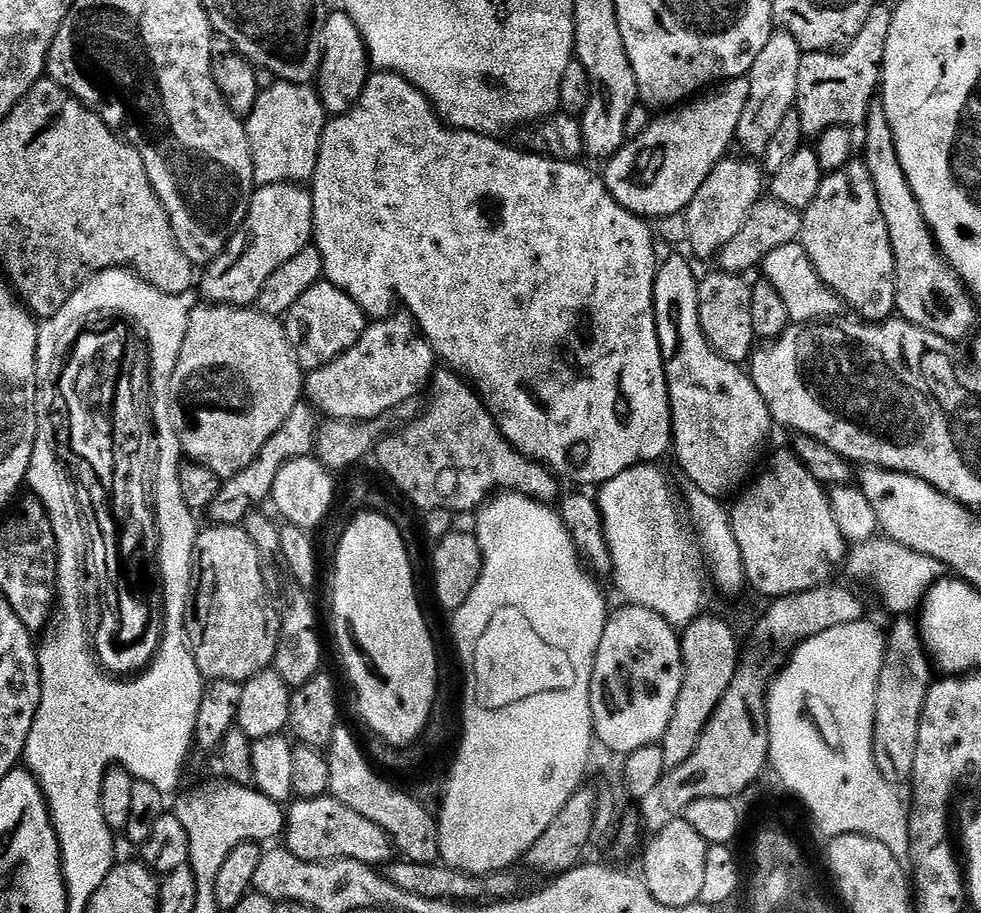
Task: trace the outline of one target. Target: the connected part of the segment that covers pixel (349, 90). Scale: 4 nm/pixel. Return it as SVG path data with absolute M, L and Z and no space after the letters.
M343 10L329 11L322 42L324 53L318 77L320 100L329 117L345 116L347 112L351 112L355 104L360 103L364 88L368 84L370 75L368 47L358 26L354 26L354 18L350 18L350 14Z

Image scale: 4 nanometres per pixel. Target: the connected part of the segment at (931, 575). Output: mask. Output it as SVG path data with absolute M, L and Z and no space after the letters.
M873 538L861 544L852 544L846 556L847 568L854 579L869 584L880 595L881 602L892 611L893 617L915 613L921 607L925 594L946 576L942 562L887 538Z

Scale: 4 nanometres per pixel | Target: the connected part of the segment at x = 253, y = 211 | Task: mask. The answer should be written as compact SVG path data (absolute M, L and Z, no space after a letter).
M299 183L262 185L255 189L240 228L229 238L221 253L203 269L198 292L209 304L232 304L235 308L255 305L262 286L294 254L313 243L314 202L312 193Z

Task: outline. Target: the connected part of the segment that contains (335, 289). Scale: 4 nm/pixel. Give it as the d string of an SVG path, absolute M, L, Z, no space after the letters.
M321 282L310 286L310 290L306 290L306 294L302 294L302 298L294 302L294 306L290 306L282 323L301 369L310 373L315 368L326 366L334 358L350 350L350 346L357 344L370 320L358 306L358 302L350 298L350 294L346 294L338 286Z

